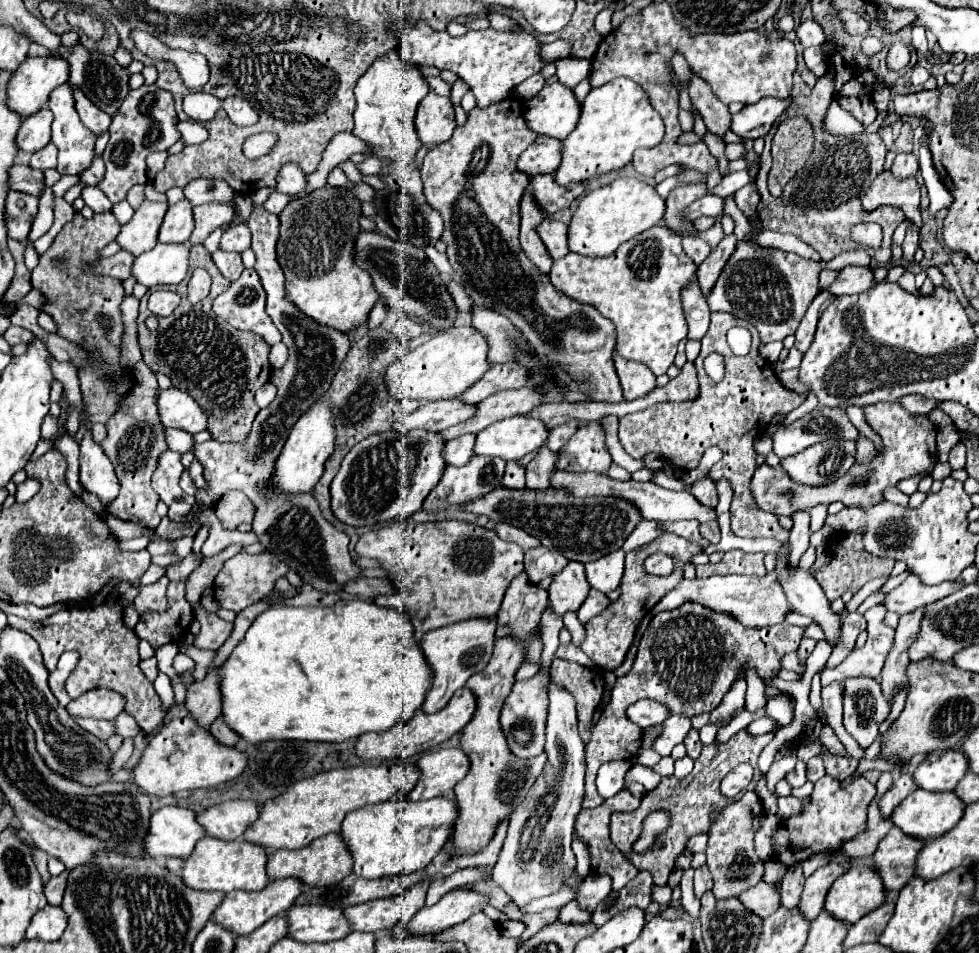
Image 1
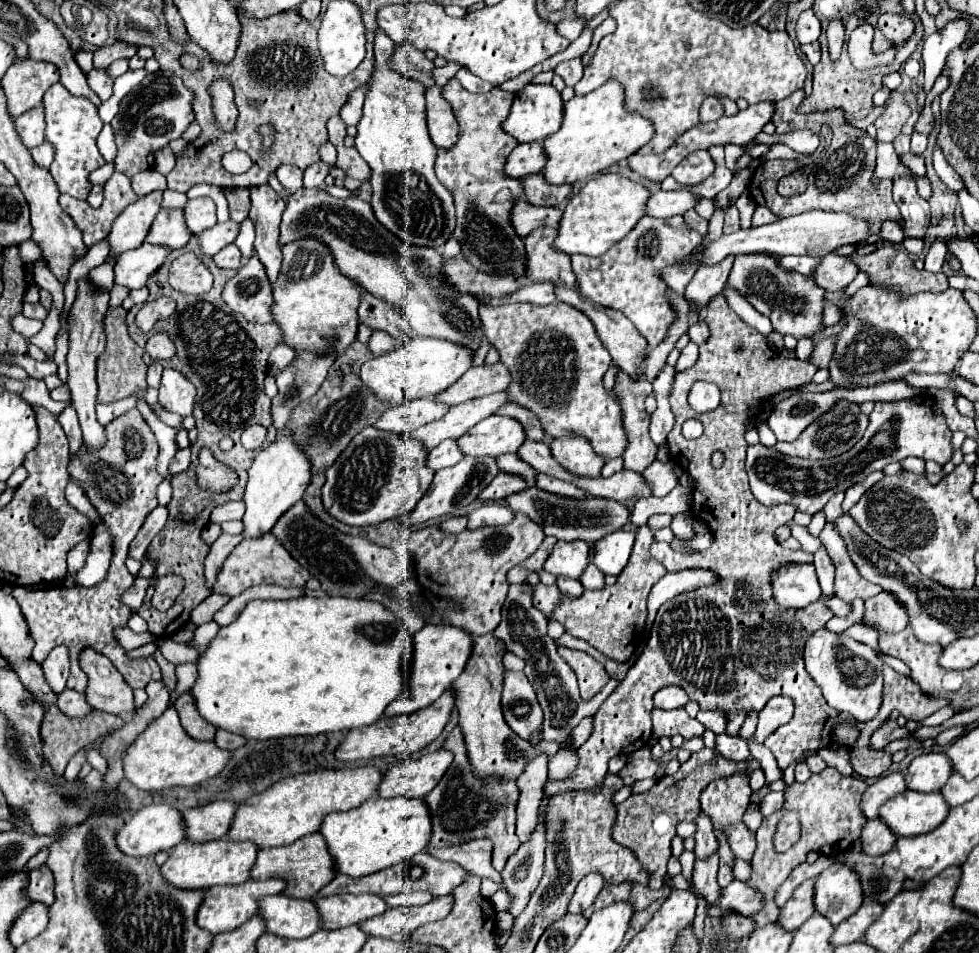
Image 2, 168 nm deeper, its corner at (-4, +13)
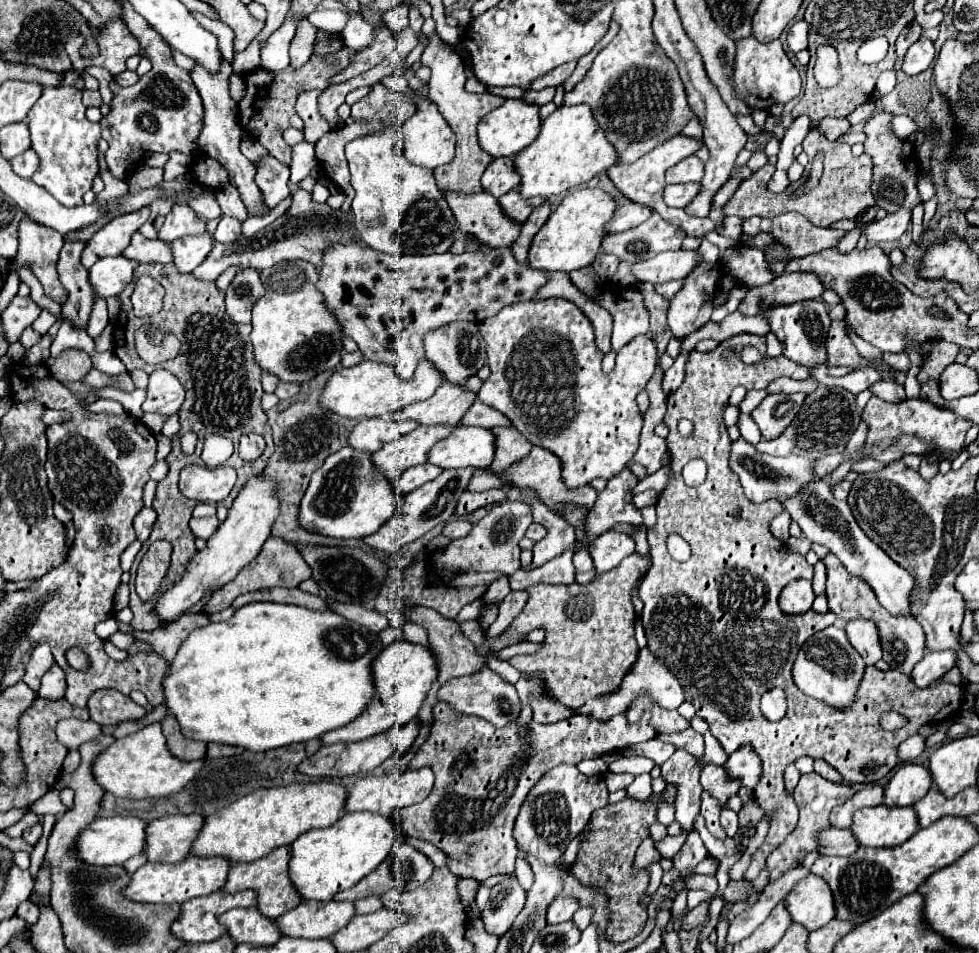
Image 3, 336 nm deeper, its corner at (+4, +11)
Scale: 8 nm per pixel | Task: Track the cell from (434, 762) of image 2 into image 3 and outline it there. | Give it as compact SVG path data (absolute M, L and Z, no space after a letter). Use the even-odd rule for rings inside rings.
M416 769L416 771L404 771L404 773L392 773L392 775L382 775L382 777L364 777L354 783L354 787L348 791L346 805L344 809L348 813L352 811L370 811L378 815L392 815L394 809L402 809L412 803L424 801L434 787L434 773L432 769Z

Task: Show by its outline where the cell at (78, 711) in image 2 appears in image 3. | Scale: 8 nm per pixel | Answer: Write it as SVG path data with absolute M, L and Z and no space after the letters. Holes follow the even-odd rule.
M54 663L52 669L44 675L44 681L40 685L40 697L62 697L66 691L66 681L64 681L64 671Z

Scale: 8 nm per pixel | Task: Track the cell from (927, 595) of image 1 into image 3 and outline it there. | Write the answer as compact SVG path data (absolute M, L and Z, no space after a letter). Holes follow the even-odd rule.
M850 621L846 625L846 637L866 665L874 665L882 659L882 647L878 643L876 625L872 625L872 621Z

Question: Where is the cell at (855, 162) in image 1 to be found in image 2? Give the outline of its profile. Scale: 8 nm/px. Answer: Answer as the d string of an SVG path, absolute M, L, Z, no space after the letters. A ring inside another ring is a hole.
M798 89L794 95L788 99L782 99L776 103L776 111L772 122L774 123L777 134L790 133L802 128L810 129L819 134L820 127L827 124L834 137L828 149L818 148L810 157L802 160L803 162L814 162L812 171L808 175L808 187L804 193L794 195L794 197L782 197L777 191L779 180L790 173L801 168L796 160L768 160L762 163L750 181L750 197L756 203L766 205L774 215L778 217L792 217L804 211L812 209L822 209L822 211L834 211L834 213L848 213L852 217L868 219L872 223L872 235L880 235L882 223L886 219L892 219L900 223L900 211L892 201L892 183L880 183L880 187L872 187L872 171L876 165L876 139L872 139L866 131L860 131L852 127L842 109L832 109L826 113L814 113L813 115L800 115L797 112L799 99L804 99L804 89ZM824 150L824 151L823 151ZM870 177L870 179L868 179Z

